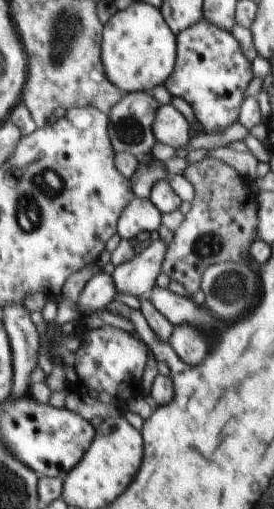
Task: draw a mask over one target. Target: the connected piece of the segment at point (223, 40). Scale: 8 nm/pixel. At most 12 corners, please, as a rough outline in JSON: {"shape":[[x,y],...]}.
{"shape":[[201,19],[178,40],[164,86],[197,126],[238,118],[251,69],[237,40]]}

